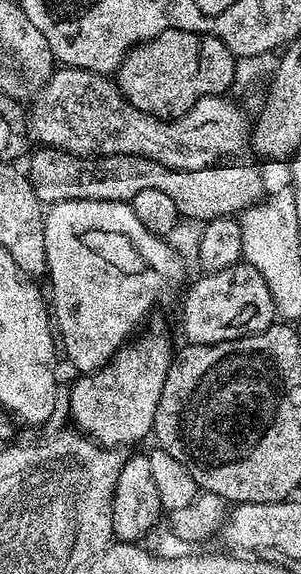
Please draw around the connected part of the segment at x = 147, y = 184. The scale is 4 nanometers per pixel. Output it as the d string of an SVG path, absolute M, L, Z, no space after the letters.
M42 146L38 150L34 157L29 157L28 175L34 193L46 206L65 200L133 202L140 190L160 190L176 202L179 217L207 222L218 216L237 217L253 208L264 196L261 174L246 164L234 164L238 162L179 172L176 168L132 154L77 156L59 148Z

